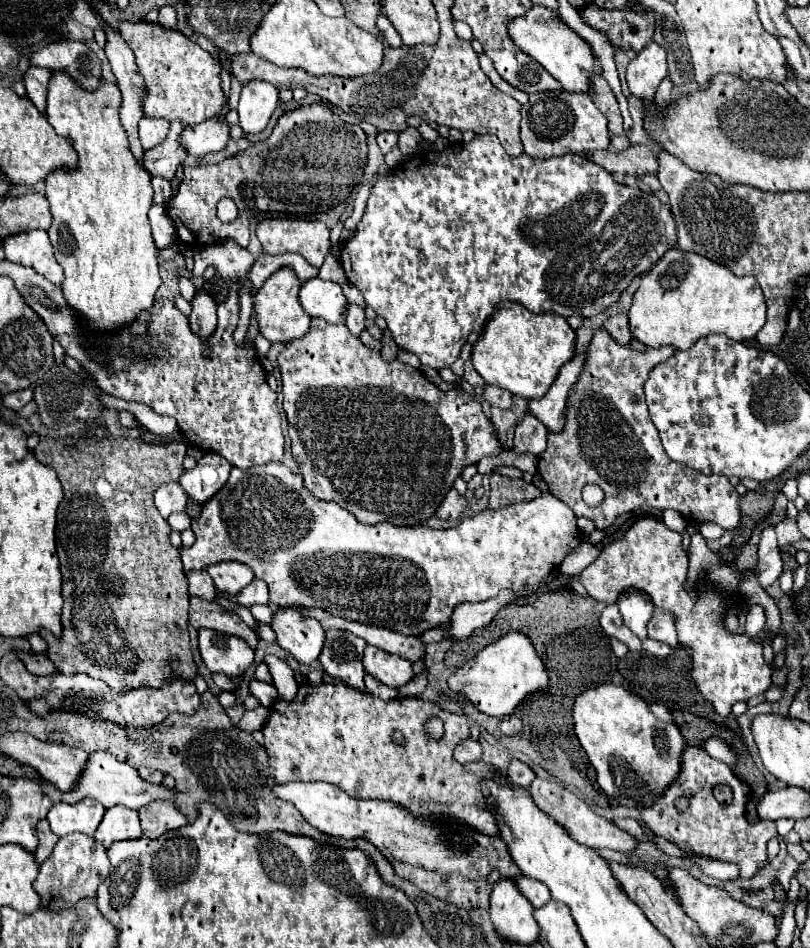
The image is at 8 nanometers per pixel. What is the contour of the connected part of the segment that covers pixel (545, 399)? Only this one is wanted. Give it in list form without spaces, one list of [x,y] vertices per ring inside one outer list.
[[[585,353],[573,357],[557,375],[557,379],[551,383],[549,391],[535,401],[527,403],[527,413],[537,417],[549,433],[559,433],[563,429],[565,423],[565,401],[567,401],[567,393],[573,385],[573,381],[577,381],[577,377],[581,375],[581,365],[585,361]]]

